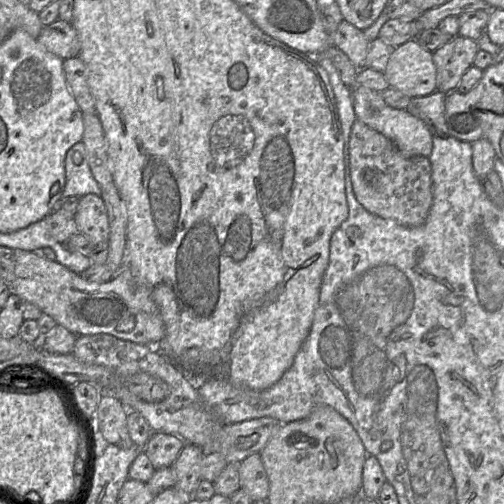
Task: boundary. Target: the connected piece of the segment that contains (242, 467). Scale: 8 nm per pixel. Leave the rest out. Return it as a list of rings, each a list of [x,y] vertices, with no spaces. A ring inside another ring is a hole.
[[[260,453],[250,455],[239,463],[240,489],[253,500],[267,500],[269,480]]]

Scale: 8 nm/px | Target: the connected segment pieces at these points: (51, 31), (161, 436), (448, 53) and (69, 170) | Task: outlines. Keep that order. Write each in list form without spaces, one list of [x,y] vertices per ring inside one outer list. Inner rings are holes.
[[[57,19],[44,26],[37,38],[49,52],[63,60],[79,57],[81,51],[78,33],[72,23]]]
[[[154,432],[143,451],[158,470],[172,466],[185,444],[178,435]]]
[[[457,35],[433,52],[437,91],[449,94],[456,90],[478,50],[477,41]]]
[[[82,141],[74,144],[66,153],[65,158],[65,178],[66,183],[61,199],[55,203],[55,210],[59,210],[63,202],[62,199],[77,196],[82,197],[87,194],[101,196],[101,189],[94,178],[86,154],[86,148]],[[75,152],[83,156],[82,163],[76,165],[73,161]]]

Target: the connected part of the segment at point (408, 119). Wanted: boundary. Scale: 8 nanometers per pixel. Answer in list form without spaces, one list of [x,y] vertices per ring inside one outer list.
[[[359,85],[351,90],[357,120],[390,139],[404,157],[430,156],[433,135],[421,119],[413,116],[406,109],[396,109],[387,105],[381,92]]]

